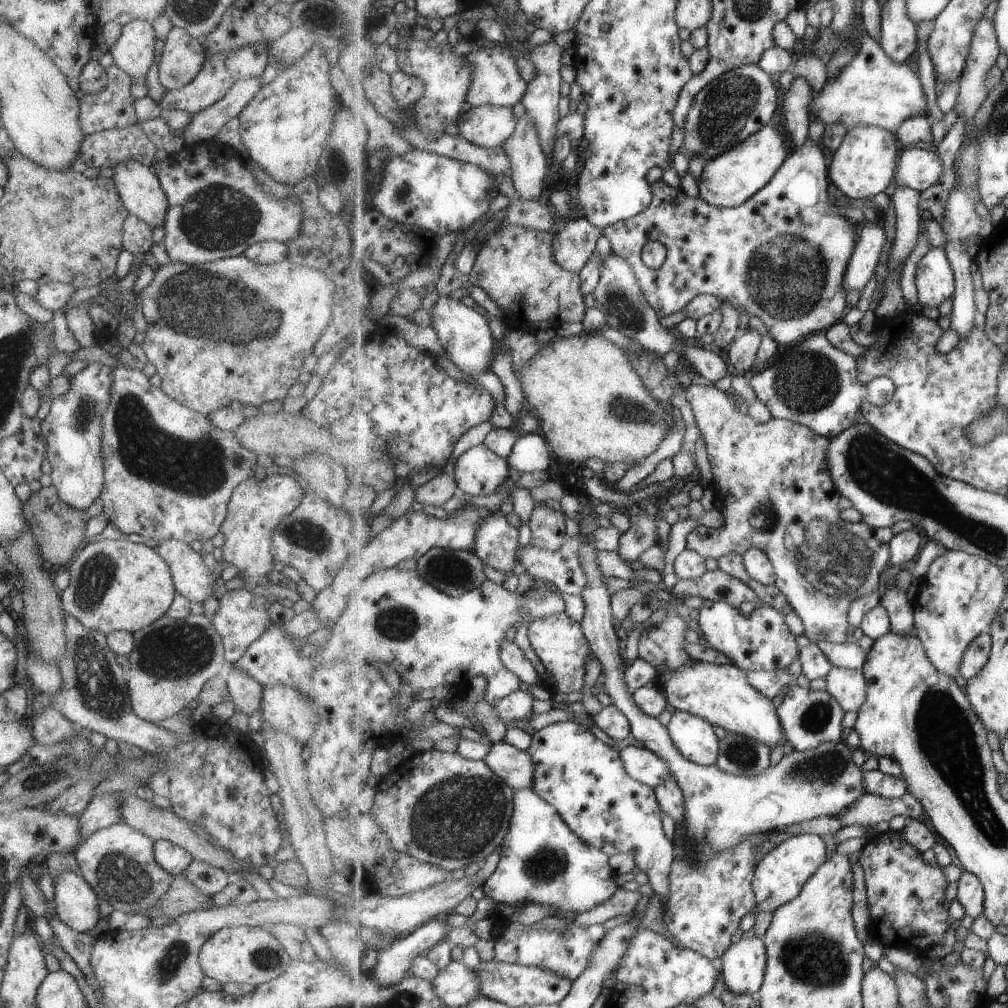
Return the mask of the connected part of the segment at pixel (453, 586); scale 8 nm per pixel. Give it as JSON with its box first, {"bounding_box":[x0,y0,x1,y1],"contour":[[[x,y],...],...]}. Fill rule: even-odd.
{"bounding_box":[417,547,488,597],"contour":[[[435,547],[418,559],[417,570],[440,591],[462,597],[488,581],[486,564],[476,552]]]}

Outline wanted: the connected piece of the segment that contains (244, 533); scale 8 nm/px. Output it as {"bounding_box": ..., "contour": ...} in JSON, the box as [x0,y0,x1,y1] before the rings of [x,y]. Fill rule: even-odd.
{"bounding_box":[209,473,305,665],"contour":[[[275,473],[263,480],[255,480],[253,476],[240,482],[234,488],[227,505],[227,516],[220,531],[226,537],[222,547],[223,560],[234,564],[242,573],[238,576],[245,579],[246,586],[230,588],[227,594],[220,598],[220,606],[209,620],[222,638],[225,649],[225,660],[234,665],[246,650],[266,631],[272,623],[267,614],[266,602],[290,599],[293,603],[302,599],[297,590],[290,590],[284,583],[274,584],[267,574],[273,569],[271,541],[274,530],[284,516],[290,515],[296,508],[302,506],[305,493],[300,484],[292,476]]]}

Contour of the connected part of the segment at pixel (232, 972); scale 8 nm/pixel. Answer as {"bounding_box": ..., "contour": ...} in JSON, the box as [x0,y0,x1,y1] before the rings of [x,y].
{"bounding_box":[199,925,292,987],"contour":[[[246,925],[218,930],[204,942],[199,953],[203,974],[226,983],[251,984],[258,987],[281,976],[291,964],[292,958],[284,946],[268,931]]]}

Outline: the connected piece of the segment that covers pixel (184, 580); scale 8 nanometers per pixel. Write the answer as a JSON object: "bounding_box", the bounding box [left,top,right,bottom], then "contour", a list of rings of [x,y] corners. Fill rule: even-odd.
{"bounding_box":[155,540,216,603],"contour":[[[168,540],[155,550],[170,568],[175,590],[190,603],[203,603],[215,597],[216,571],[210,570],[201,554],[194,552],[186,542]]]}

